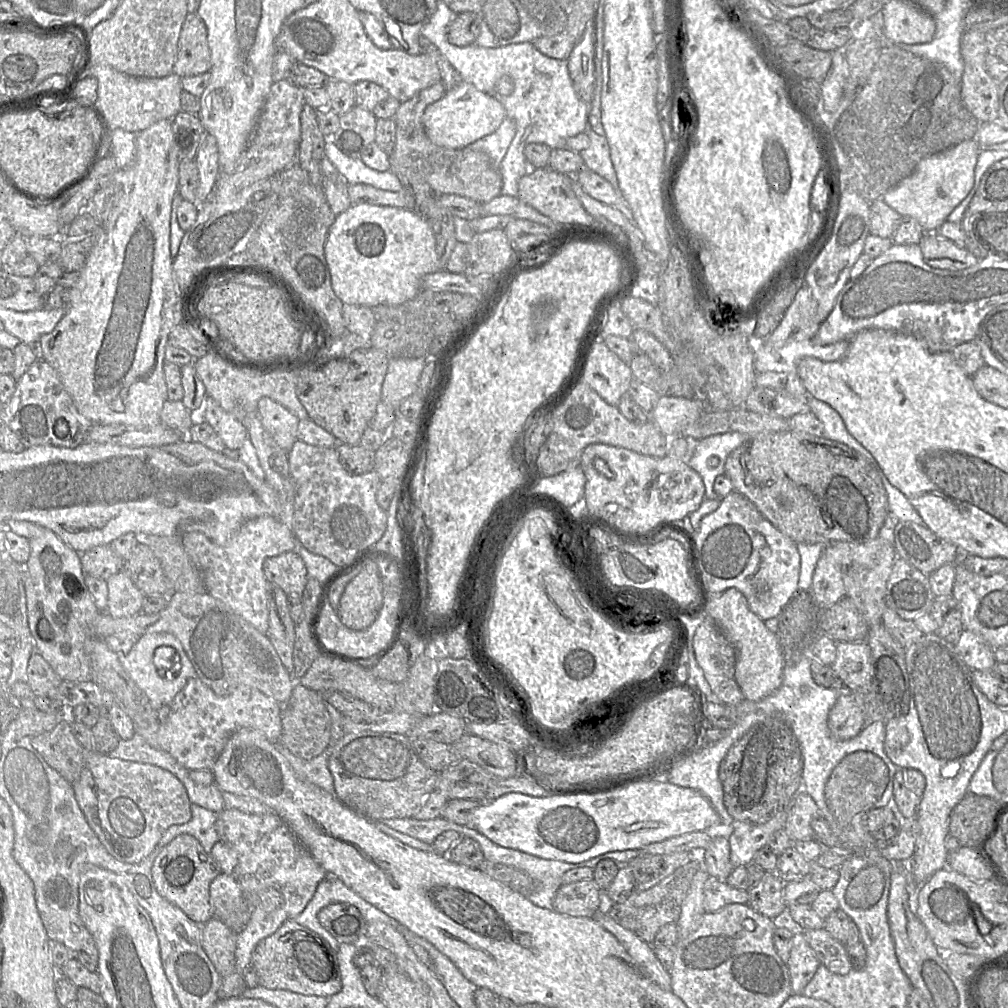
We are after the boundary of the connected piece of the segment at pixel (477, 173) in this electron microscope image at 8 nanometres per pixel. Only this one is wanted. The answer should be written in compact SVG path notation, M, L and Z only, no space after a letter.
M437 82L414 95L411 99L400 103L394 116L396 123L396 136L393 150L389 153L390 171L394 174L416 173L423 183L435 195L455 194L470 198L479 203L487 203L501 194L501 174L487 154L481 151L474 151L470 148L449 149L433 144L425 133L422 117L425 109L432 103L440 100L446 92L442 82Z

